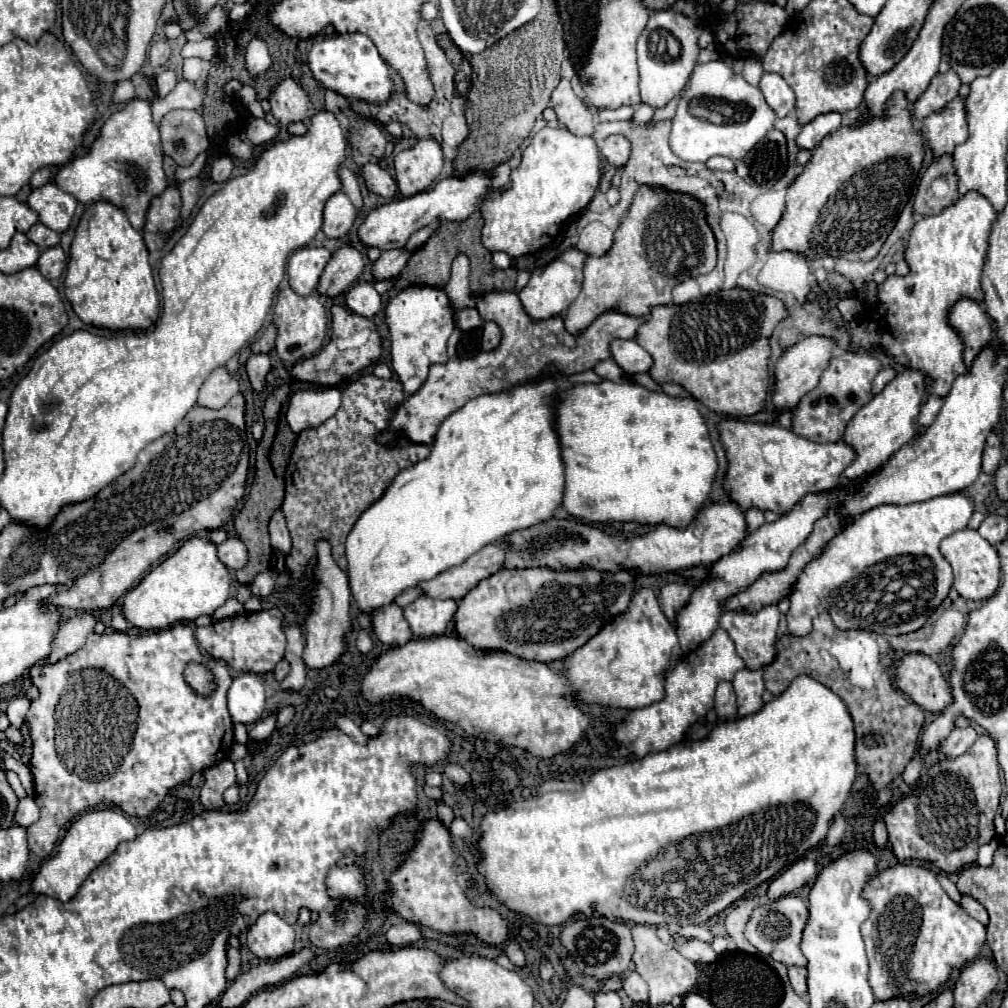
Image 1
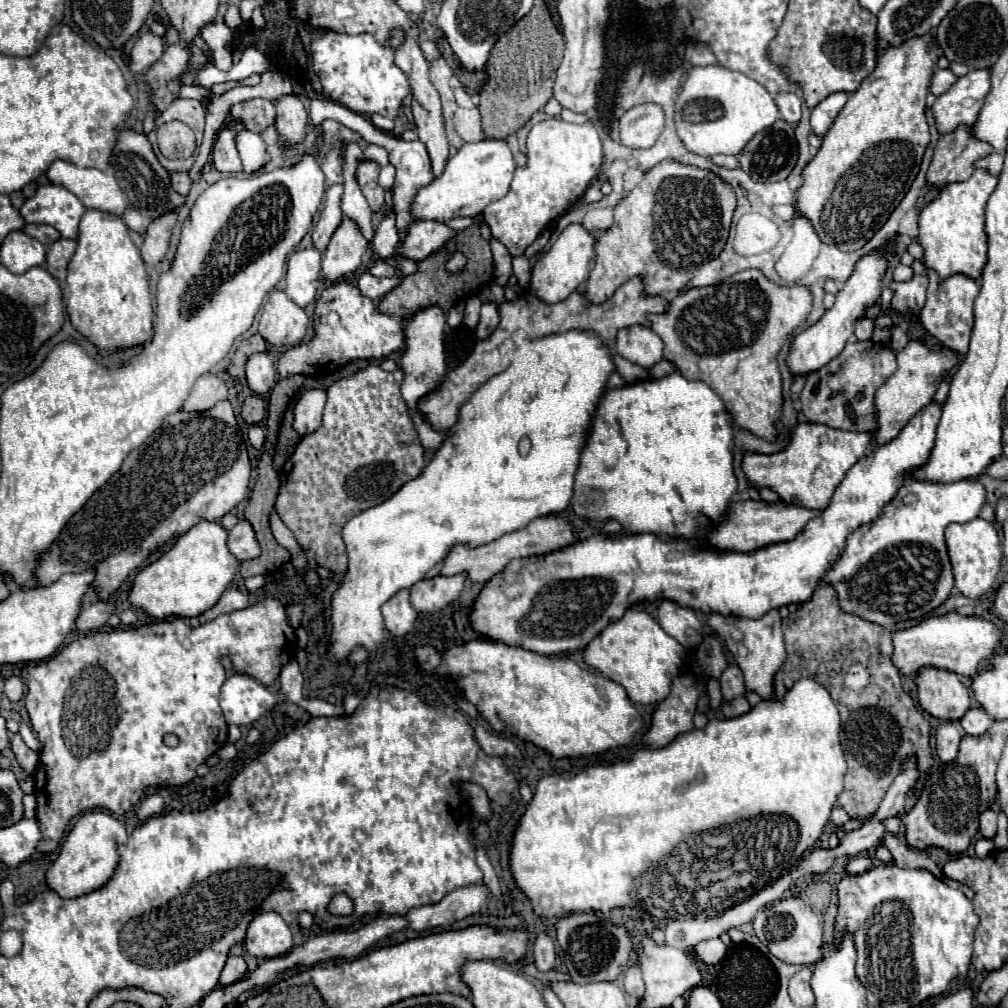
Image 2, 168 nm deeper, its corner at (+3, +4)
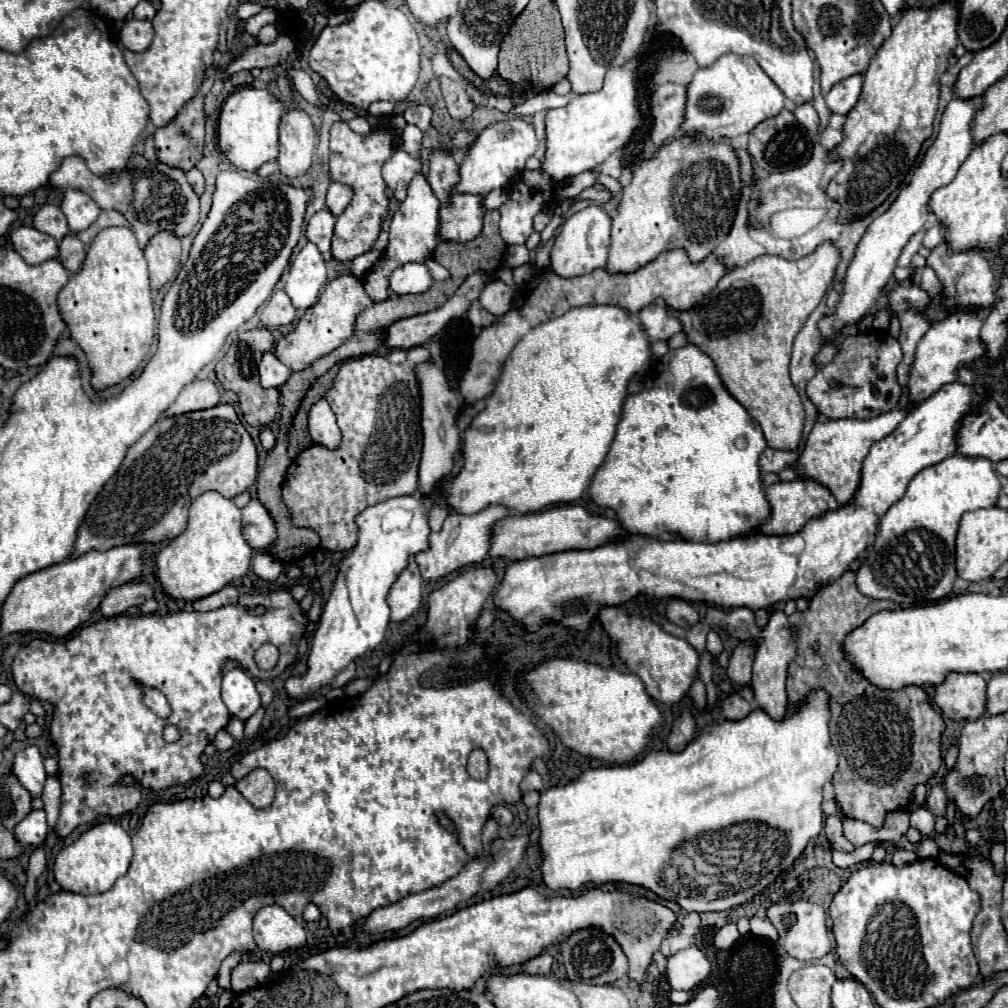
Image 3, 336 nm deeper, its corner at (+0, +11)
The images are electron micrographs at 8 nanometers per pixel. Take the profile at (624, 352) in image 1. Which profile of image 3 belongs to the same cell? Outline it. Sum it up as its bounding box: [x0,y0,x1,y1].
[637,302,681,342]

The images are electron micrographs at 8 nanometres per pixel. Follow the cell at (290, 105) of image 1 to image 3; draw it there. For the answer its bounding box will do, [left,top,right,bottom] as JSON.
[279,108,317,178]

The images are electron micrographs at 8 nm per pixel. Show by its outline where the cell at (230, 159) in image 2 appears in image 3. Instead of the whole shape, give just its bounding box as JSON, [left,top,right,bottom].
[217,88,285,172]

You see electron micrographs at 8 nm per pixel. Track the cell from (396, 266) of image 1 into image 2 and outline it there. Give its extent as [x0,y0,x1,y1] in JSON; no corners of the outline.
[396,221,456,261]

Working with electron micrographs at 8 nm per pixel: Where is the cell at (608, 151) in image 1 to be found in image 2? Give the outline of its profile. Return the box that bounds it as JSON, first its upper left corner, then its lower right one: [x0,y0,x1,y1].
[618,103,664,149]

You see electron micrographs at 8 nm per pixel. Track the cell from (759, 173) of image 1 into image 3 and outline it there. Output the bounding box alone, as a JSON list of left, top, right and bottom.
[747,110,813,172]

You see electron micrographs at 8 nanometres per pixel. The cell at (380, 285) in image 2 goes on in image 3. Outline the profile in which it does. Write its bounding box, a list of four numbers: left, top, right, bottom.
[389,264,431,294]

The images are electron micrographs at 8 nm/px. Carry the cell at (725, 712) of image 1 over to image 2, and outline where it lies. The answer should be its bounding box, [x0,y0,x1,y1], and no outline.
[720,665,746,701]

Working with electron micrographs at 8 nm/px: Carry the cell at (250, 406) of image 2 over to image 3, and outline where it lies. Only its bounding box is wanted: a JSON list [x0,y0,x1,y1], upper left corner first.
[217,328,279,428]

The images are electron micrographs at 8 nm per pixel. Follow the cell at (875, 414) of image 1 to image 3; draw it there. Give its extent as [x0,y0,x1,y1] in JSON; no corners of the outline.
[909,310,989,404]

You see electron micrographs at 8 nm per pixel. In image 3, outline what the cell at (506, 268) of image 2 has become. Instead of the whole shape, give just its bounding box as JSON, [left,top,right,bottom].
[483,190,507,212]

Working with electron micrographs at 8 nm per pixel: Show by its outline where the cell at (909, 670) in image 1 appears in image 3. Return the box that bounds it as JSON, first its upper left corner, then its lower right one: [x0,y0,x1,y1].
[935,672,985,720]

